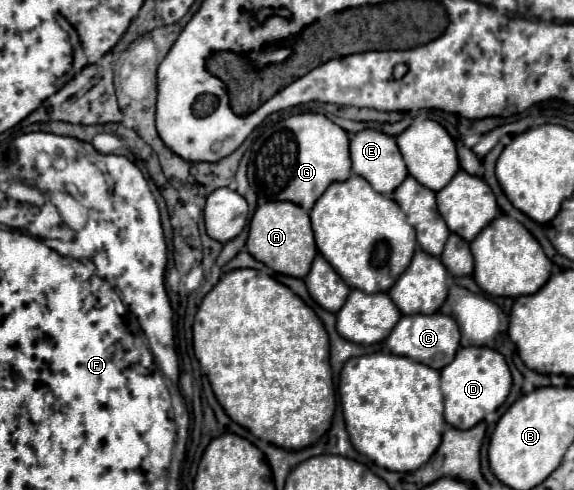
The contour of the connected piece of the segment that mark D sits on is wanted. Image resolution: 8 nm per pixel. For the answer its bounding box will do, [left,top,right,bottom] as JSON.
[441,347,511,429]

